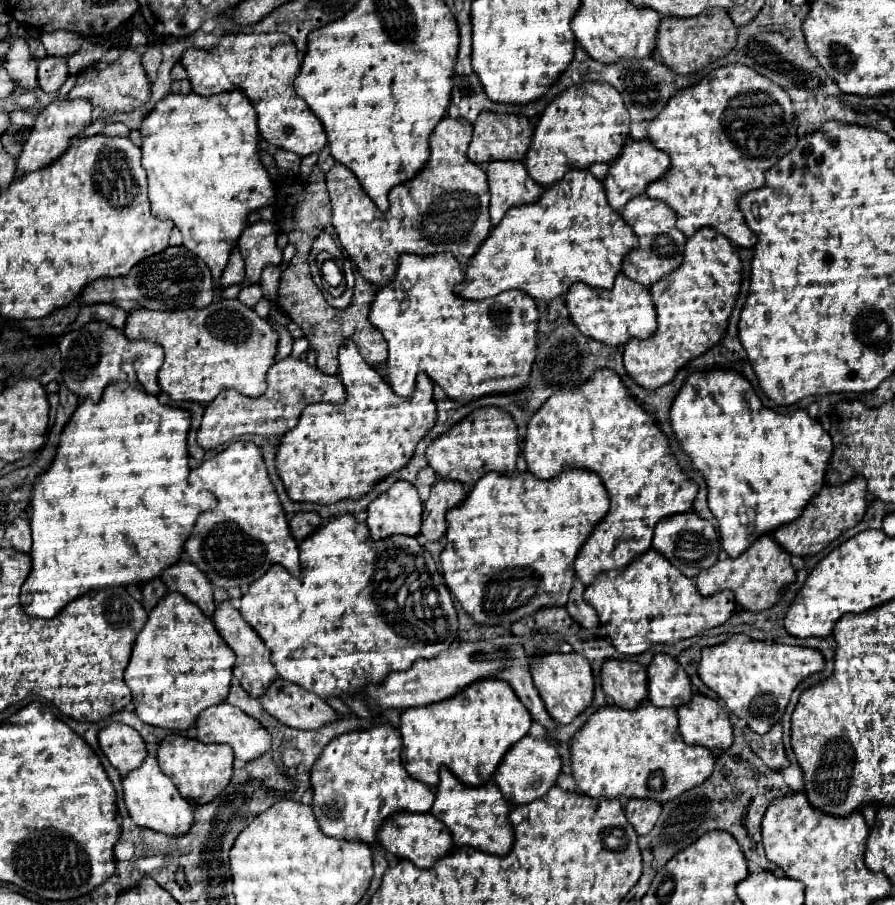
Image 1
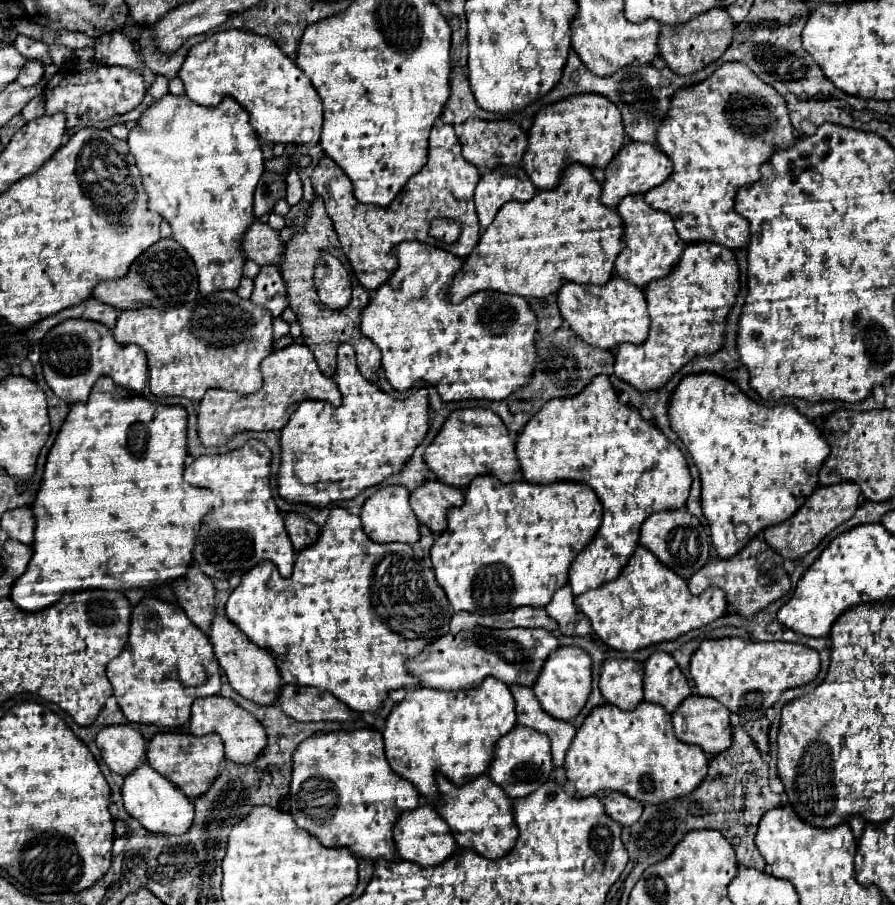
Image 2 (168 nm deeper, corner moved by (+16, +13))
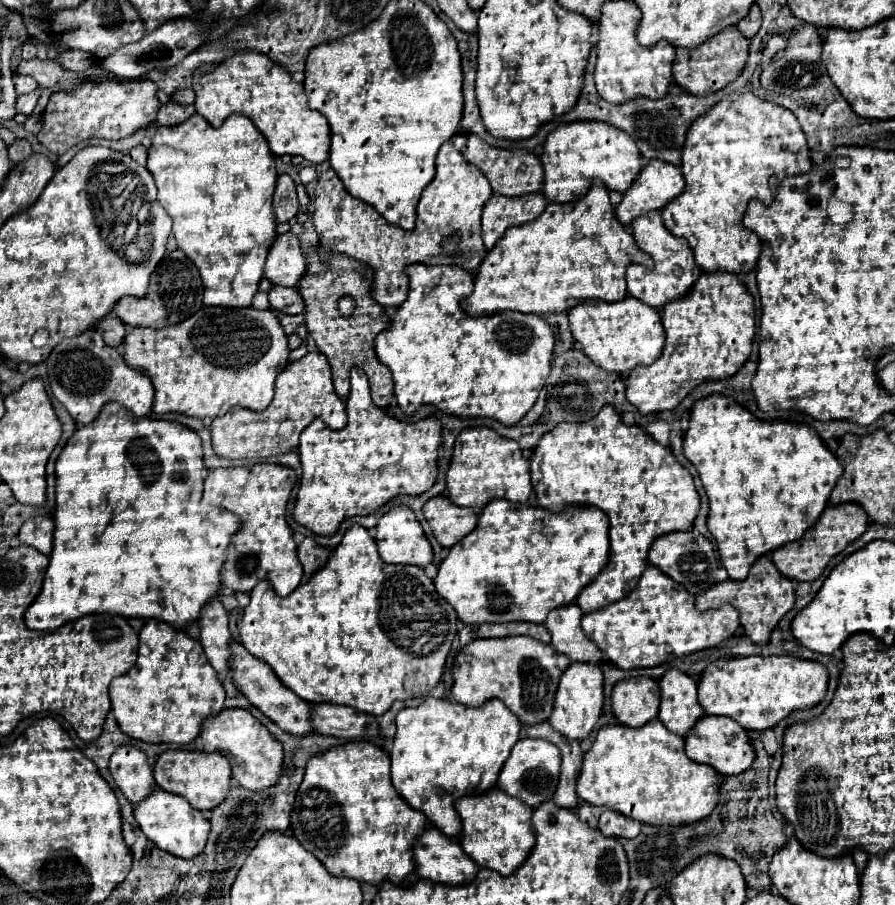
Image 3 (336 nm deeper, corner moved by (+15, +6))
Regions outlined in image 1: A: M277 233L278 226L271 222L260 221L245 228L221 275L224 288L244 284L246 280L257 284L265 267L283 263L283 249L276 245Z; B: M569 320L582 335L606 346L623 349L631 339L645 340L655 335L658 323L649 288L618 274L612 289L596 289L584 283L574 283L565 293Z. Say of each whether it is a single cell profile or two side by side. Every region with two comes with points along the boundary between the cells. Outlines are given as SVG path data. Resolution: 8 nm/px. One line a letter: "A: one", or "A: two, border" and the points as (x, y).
A: two, border (237, 248), (244, 261), (244, 277), (246, 279)
B: one

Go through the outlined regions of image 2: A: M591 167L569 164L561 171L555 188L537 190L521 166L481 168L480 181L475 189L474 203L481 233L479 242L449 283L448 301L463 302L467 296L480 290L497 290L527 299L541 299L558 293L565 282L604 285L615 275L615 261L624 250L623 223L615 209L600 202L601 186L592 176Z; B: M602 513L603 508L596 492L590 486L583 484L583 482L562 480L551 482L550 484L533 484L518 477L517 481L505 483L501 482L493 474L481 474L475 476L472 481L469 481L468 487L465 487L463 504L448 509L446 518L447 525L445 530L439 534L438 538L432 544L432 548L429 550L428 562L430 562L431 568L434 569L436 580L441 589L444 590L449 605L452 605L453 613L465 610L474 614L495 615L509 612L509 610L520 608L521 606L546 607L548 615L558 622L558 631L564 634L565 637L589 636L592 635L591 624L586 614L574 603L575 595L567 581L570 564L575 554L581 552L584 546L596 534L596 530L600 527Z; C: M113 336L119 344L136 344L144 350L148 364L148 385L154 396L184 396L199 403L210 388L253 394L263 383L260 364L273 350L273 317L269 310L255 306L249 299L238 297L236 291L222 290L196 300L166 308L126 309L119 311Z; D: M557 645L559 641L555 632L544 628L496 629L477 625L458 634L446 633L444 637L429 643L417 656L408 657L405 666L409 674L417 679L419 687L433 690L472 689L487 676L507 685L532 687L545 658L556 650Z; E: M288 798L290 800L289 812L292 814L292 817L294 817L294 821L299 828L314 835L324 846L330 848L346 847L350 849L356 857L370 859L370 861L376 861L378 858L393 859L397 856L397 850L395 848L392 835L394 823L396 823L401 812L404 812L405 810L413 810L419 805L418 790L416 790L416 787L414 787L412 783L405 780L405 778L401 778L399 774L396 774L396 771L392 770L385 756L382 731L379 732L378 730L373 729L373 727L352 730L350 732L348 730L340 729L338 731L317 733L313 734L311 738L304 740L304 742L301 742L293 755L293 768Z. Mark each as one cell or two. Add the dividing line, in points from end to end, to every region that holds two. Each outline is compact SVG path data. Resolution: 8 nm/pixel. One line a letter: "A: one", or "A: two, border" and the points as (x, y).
A: two, border (537, 190), (530, 199), (524, 201), (511, 199), (507, 201), (481, 231)
B: two, border (567, 583), (564, 583), (551, 596), (546, 606)
C: one
D: one
E: one

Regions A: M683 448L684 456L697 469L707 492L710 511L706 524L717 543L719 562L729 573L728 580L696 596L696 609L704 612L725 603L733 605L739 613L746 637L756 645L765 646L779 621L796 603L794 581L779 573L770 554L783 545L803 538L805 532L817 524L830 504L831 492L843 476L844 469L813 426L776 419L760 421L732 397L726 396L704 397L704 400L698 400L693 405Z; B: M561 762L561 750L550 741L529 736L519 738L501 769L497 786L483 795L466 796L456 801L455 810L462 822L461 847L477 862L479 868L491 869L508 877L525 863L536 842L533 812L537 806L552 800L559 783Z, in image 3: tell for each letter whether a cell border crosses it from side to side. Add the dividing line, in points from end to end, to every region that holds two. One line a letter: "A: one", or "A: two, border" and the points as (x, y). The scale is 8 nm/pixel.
A: two, border (769, 554), (759, 556), (750, 566), (748, 574), (742, 580), (728, 579)
B: two, border (497, 786), (509, 795), (516, 796), (534, 808)

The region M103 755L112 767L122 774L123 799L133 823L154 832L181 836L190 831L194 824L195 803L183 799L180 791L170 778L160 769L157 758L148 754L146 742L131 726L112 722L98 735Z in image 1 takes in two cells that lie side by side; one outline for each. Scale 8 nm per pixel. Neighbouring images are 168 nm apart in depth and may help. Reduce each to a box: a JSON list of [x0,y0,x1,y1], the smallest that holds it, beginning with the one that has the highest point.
[[98,722,148,776],[122,756,195,836]]

